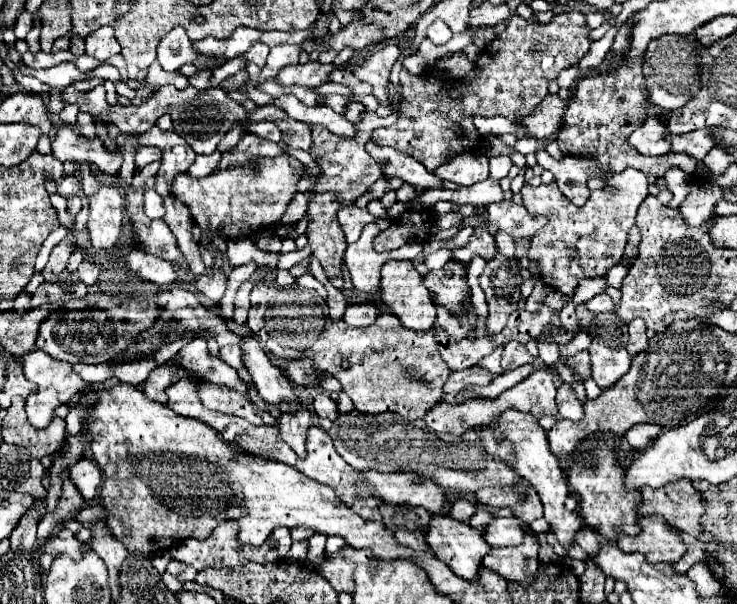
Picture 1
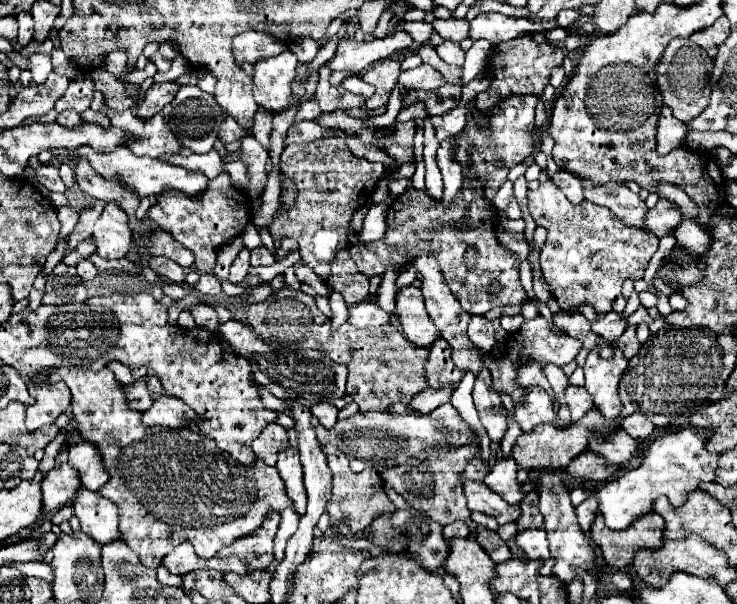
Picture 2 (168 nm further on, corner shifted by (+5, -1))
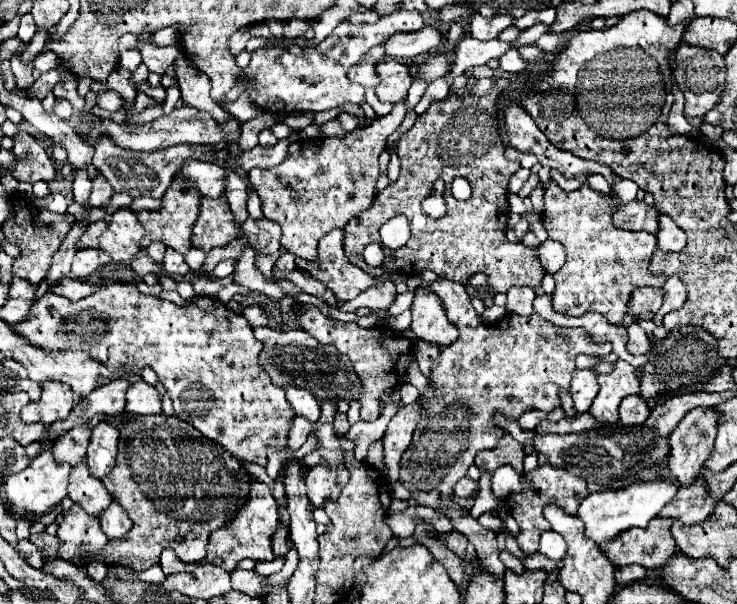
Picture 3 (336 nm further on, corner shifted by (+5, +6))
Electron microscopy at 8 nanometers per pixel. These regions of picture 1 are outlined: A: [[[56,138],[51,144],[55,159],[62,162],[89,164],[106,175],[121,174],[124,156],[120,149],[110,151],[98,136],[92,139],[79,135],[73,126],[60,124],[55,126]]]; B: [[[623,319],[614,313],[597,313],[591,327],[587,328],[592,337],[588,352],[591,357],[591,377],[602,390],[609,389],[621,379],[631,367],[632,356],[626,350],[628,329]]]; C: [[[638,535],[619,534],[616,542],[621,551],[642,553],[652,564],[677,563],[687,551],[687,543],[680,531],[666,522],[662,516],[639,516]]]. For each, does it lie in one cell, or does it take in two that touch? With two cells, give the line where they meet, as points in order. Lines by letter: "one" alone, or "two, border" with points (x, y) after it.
A: one
B: one
C: one

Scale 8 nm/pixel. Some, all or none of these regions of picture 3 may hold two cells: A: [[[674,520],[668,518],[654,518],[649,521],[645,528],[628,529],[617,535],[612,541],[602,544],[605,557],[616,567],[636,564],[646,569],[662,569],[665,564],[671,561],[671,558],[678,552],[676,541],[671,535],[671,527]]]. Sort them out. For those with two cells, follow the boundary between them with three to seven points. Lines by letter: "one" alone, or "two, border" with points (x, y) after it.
A: one

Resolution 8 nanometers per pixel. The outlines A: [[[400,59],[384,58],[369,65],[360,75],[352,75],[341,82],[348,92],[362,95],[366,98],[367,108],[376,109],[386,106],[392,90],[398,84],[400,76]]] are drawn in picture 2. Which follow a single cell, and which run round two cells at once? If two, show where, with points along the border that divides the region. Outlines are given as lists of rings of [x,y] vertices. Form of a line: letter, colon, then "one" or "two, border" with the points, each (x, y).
A: two, border (360, 75), (362, 79), (375, 89), (366, 99)

